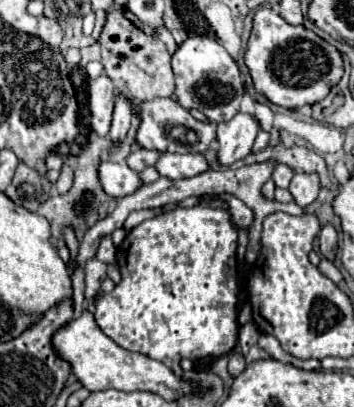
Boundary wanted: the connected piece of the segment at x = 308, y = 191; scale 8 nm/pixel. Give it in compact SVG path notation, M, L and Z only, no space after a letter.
M297 172L291 180L291 194L295 198L295 202L299 206L307 206L311 204L317 194L319 194L319 178L315 174L305 174L305 172Z

